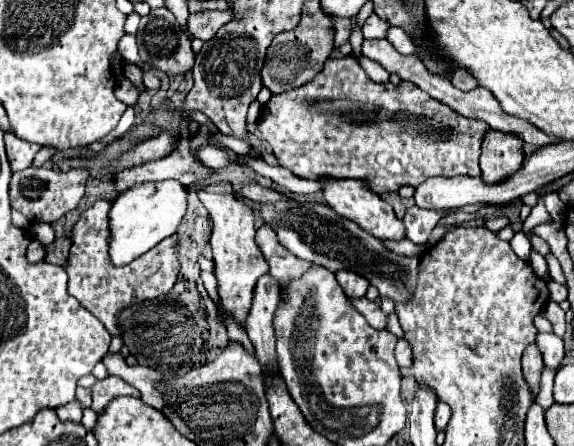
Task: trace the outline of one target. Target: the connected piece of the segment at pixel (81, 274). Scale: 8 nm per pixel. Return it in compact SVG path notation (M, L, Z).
M105 200L95 202L93 208L85 210L81 220L73 228L73 246L69 252L69 264L65 266L69 274L69 294L75 296L83 308L87 308L93 316L97 316L109 334L119 336L117 314L133 302L143 302L149 298L157 298L167 294L179 276L179 260L177 260L177 238L171 236L159 242L155 248L139 256L137 260L125 266L113 266L109 260L109 228L107 214L111 204Z

